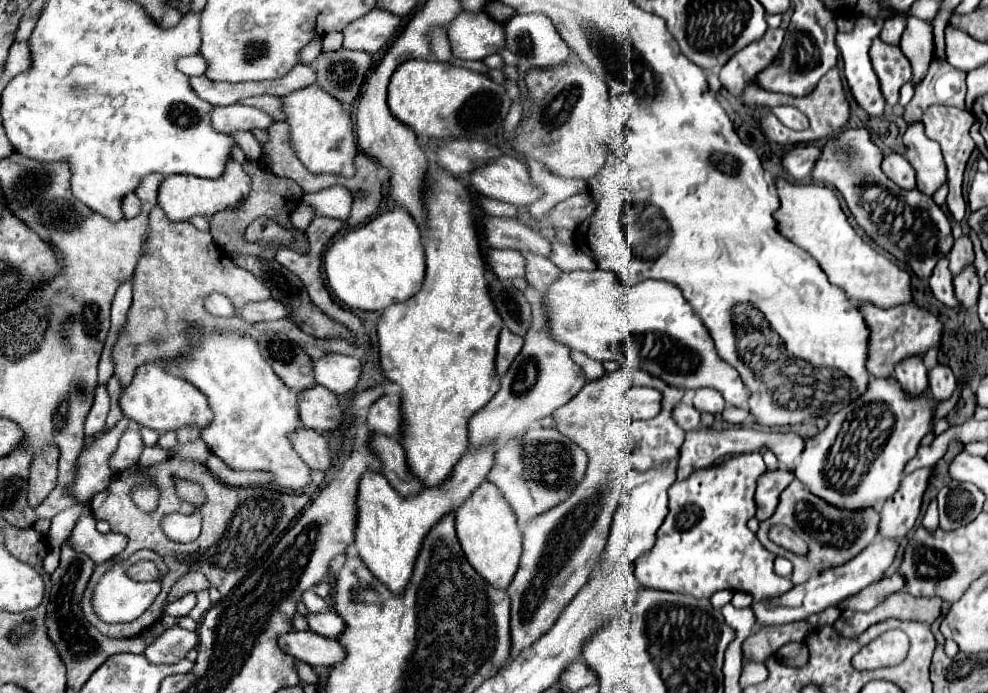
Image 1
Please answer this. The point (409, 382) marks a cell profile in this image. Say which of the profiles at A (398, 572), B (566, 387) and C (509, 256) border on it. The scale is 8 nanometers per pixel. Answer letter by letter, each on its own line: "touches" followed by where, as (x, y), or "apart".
A: touches (451, 474)
B: touches (477, 411)
C: touches (484, 262)

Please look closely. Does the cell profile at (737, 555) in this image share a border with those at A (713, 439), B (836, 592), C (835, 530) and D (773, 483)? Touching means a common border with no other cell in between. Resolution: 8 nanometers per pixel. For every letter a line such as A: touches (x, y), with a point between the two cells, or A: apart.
A: touches (719, 461)
B: touches (774, 598)
C: touches (758, 539)
D: touches (754, 492)

